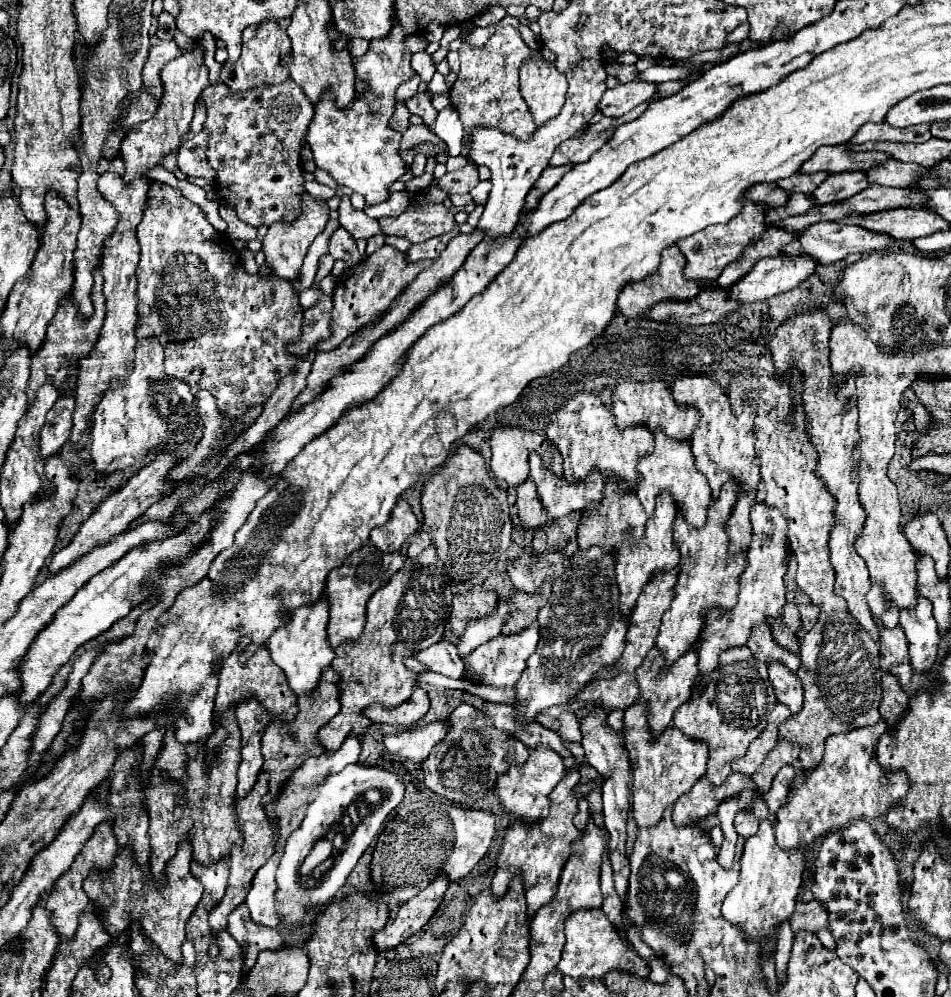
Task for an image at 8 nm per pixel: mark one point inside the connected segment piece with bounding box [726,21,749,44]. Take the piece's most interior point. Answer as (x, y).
(741, 32)

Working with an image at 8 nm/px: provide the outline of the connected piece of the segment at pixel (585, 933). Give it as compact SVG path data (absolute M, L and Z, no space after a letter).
M601 908L573 912L573 916L569 916L569 920L565 920L565 938L567 938L567 942L565 942L565 948L563 948L563 956L561 956L561 962L557 964L557 968L563 976L571 976L575 980L603 978L611 970L631 972L633 964L635 964L635 974L637 976L645 978L649 974L645 960L637 952L633 954L621 944L617 930L605 918Z

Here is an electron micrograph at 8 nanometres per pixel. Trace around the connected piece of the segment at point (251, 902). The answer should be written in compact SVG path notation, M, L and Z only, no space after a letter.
M267 860L265 866L261 866L253 878L251 890L247 894L245 904L251 910L251 918L257 924L263 926L277 926L277 914L273 908L273 898L275 898L275 870L277 870L279 860Z

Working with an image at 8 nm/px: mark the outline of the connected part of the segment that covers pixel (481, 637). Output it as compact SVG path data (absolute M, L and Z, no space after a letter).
M507 602L500 603L497 610L491 618L485 618L485 620L477 620L477 622L471 622L465 630L465 634L461 636L459 644L457 644L457 650L459 650L459 656L467 656L469 652L473 652L477 646L493 640L495 636L501 634L501 628L509 622L509 606Z

